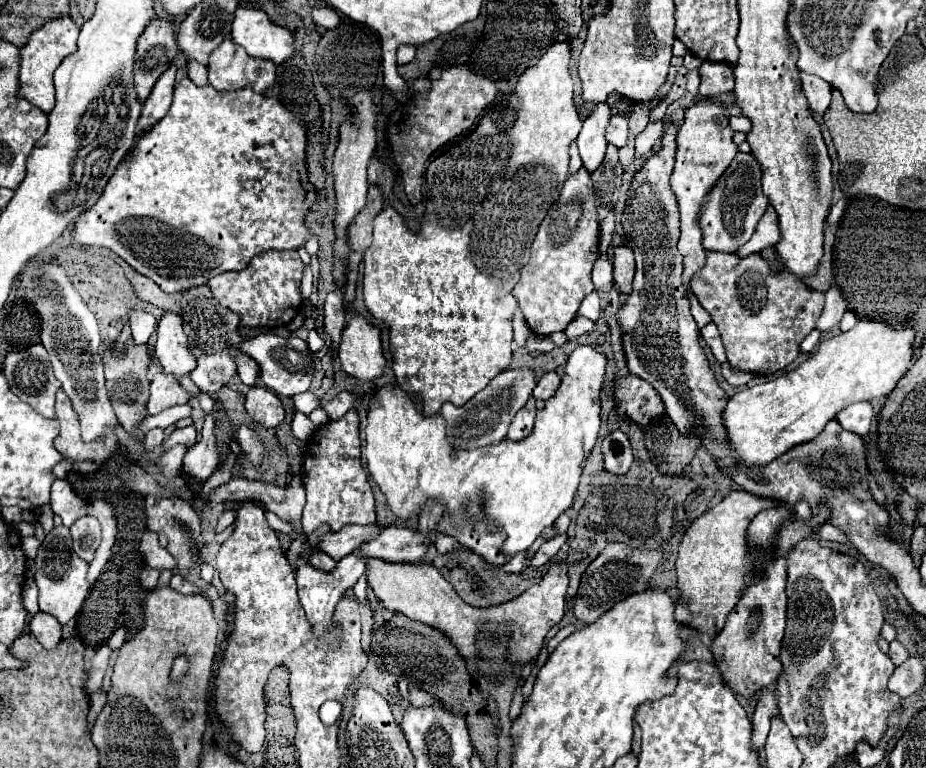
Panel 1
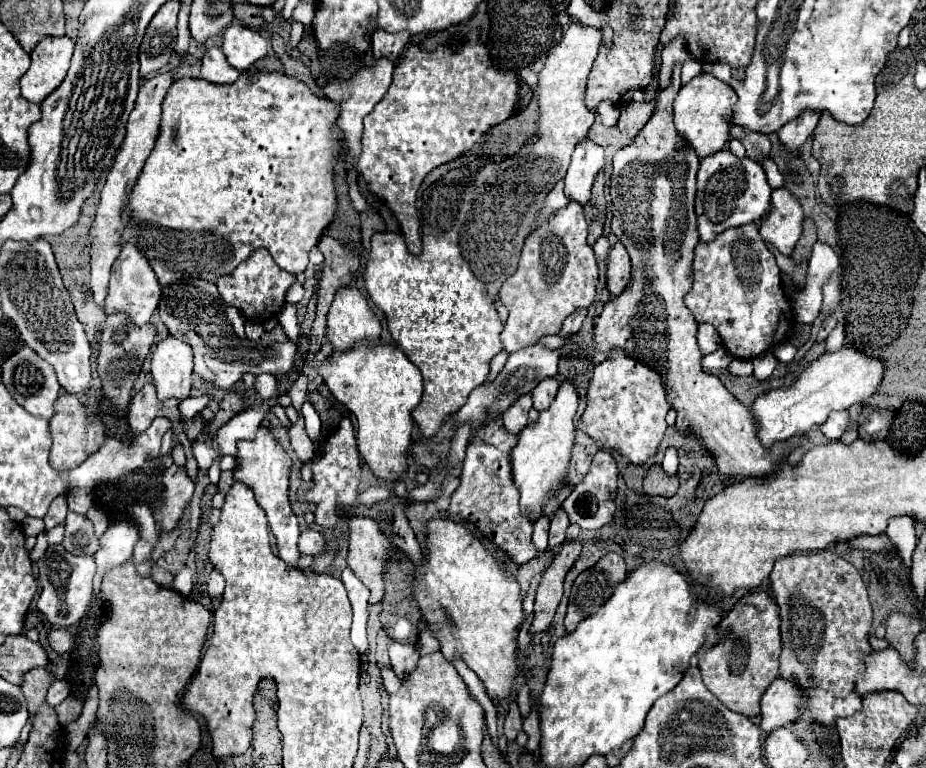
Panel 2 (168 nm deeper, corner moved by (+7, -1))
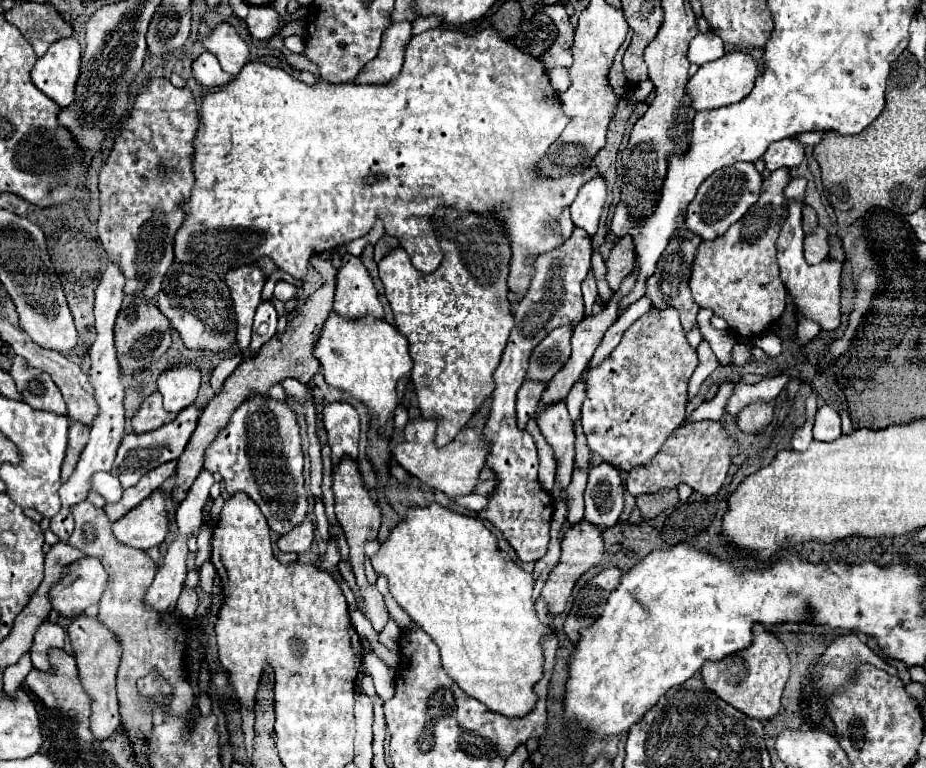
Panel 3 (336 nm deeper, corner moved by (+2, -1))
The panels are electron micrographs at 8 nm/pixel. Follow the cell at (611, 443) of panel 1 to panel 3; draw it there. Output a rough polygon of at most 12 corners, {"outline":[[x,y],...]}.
{"outline":[[611,463],[591,467],[585,521],[613,527],[623,481]]}

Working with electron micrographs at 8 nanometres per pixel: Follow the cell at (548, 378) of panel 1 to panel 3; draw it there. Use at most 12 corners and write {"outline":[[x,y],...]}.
{"outline":[[565,401],[543,405],[537,425],[555,451],[551,493],[571,481],[575,433]]}

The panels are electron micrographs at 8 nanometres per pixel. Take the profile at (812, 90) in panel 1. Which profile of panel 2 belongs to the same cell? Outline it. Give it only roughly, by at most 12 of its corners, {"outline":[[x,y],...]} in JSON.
{"outline":[[818,113],[800,115],[778,131],[790,153],[812,135]]}

